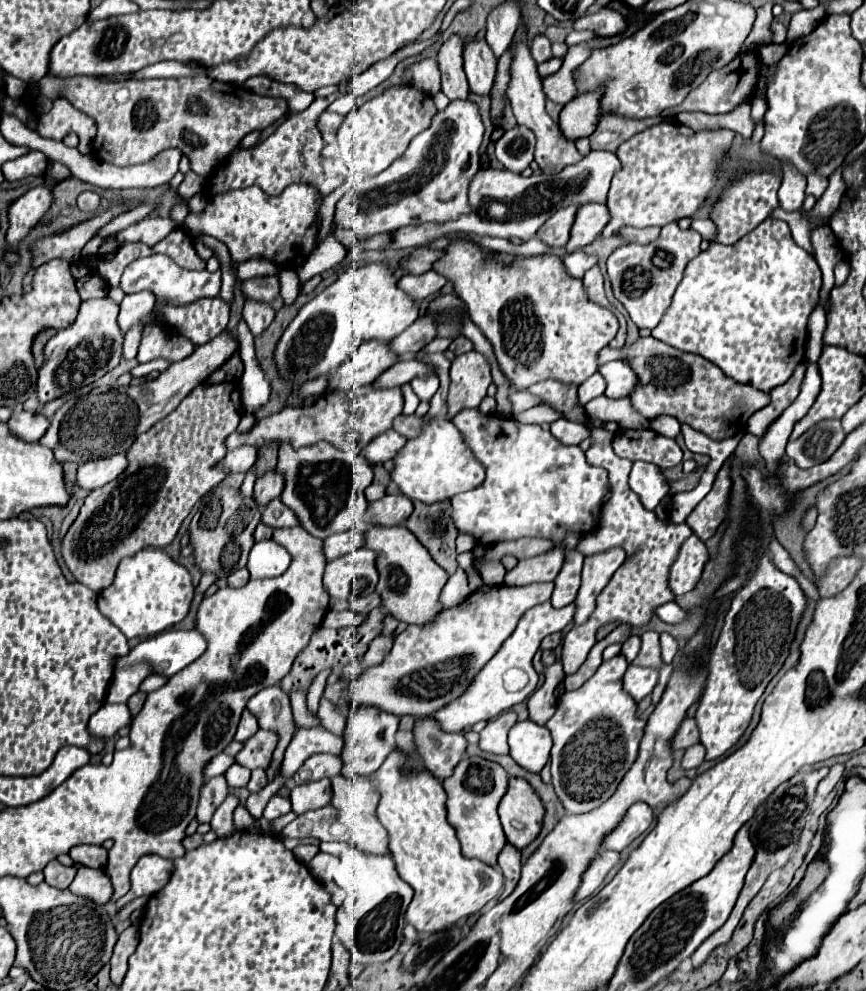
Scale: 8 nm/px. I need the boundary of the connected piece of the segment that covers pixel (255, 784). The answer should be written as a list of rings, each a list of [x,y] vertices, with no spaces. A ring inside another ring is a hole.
[[[261,768],[253,770],[251,780],[249,780],[249,784],[247,784],[247,790],[249,790],[251,794],[255,794],[255,792],[263,790],[265,786],[267,786],[267,774],[265,774],[265,770],[261,770]]]

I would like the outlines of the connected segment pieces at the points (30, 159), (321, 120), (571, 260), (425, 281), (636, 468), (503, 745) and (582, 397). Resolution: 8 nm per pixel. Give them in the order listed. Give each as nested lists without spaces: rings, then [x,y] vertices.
[[[31,150],[29,154],[21,156],[19,160],[3,164],[3,176],[9,182],[17,182],[27,176],[43,176],[45,166],[47,166],[47,156],[43,156],[37,150]]]
[[[325,110],[325,112],[317,118],[317,128],[319,128],[321,132],[337,130],[337,128],[343,124],[343,118],[345,118],[345,116],[339,116],[339,114],[333,114],[333,112]]]
[[[577,250],[577,252],[565,252],[563,256],[563,266],[565,266],[565,272],[573,278],[581,278],[591,266],[597,264],[597,256],[595,254],[587,254],[583,250]]]
[[[429,270],[429,272],[419,274],[419,276],[411,276],[411,274],[403,276],[401,282],[399,282],[399,286],[407,294],[411,294],[413,298],[417,298],[417,300],[423,300],[427,296],[437,294],[445,284],[447,284],[447,278],[441,276],[441,274],[437,274],[435,270]]]
[[[647,462],[633,464],[628,484],[631,490],[639,495],[642,504],[648,510],[655,510],[669,493],[669,484],[663,478],[661,470],[655,464]]]
[[[505,712],[501,716],[497,716],[495,720],[487,722],[485,730],[481,732],[481,742],[479,748],[483,752],[489,754],[509,754],[509,746],[507,746],[507,732],[511,730],[511,726],[515,726],[517,722],[517,714],[515,712]]]
[[[597,371],[589,380],[585,380],[579,386],[579,406],[585,406],[589,400],[601,396],[606,389],[606,382],[603,376]]]

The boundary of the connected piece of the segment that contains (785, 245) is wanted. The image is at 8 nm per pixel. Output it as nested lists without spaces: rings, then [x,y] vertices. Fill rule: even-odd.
[[[767,218],[737,244],[711,244],[707,252],[701,252],[687,264],[685,276],[675,290],[671,308],[651,336],[677,350],[707,358],[709,362],[717,364],[725,376],[739,384],[751,384],[767,394],[785,384],[793,370],[805,362],[807,320],[819,302],[819,290],[821,270],[815,258],[793,242],[789,226],[783,220]]]

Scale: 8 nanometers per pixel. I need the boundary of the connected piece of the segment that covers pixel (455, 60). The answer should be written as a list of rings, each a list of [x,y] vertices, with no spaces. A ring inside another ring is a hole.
[[[451,36],[439,50],[439,70],[441,70],[441,92],[449,100],[467,100],[467,78],[463,72],[461,40]]]

